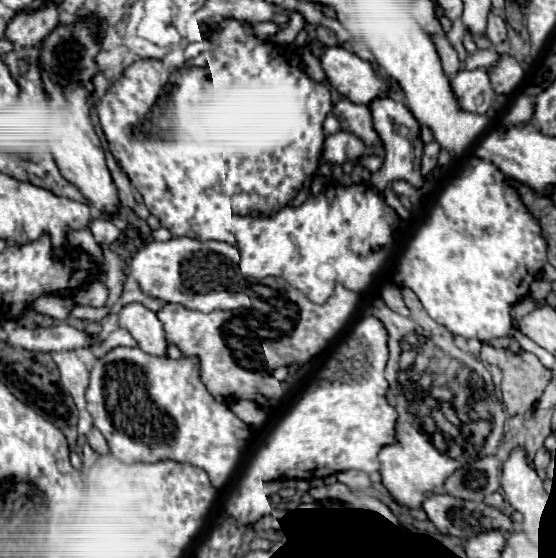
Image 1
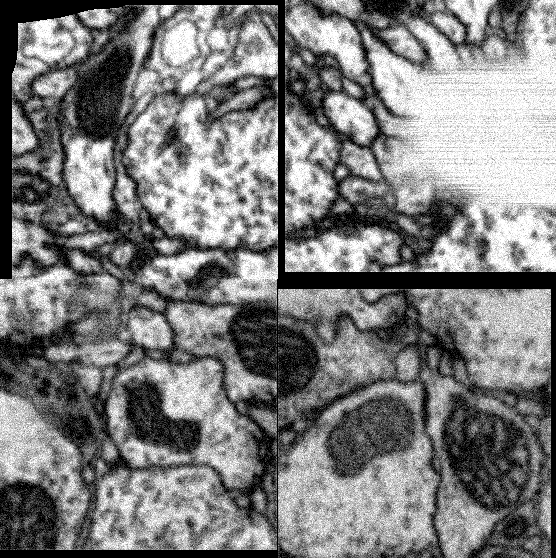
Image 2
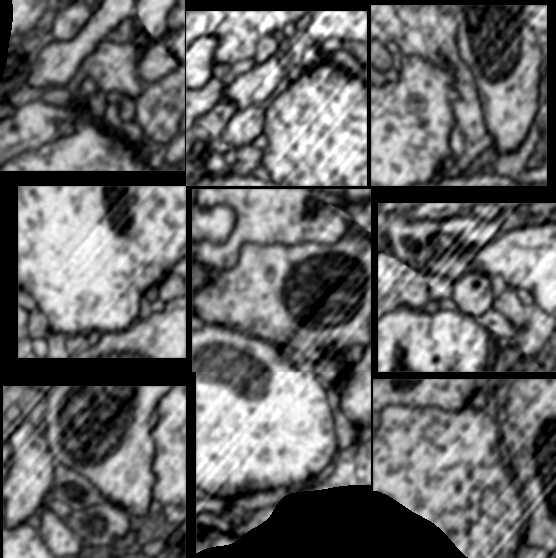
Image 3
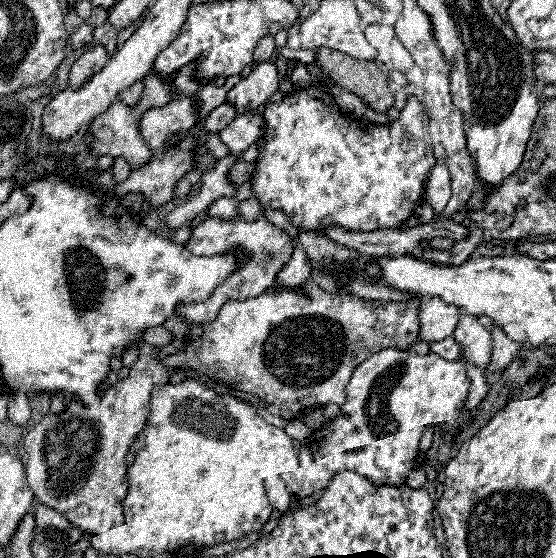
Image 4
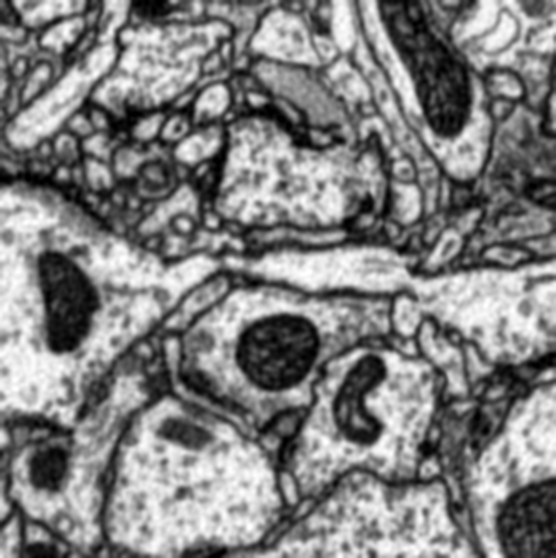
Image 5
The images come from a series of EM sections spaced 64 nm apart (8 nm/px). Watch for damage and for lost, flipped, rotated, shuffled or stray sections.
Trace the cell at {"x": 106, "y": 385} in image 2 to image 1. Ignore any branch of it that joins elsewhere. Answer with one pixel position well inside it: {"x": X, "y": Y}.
{"x": 120, "y": 337}

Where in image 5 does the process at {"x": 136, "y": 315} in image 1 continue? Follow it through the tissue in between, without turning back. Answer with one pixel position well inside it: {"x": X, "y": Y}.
{"x": 406, "y": 313}

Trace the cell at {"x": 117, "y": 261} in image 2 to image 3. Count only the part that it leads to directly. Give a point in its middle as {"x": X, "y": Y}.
{"x": 486, "y": 211}

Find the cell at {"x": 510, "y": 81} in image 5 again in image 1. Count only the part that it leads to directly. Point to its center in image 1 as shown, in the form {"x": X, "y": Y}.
{"x": 26, "y": 29}

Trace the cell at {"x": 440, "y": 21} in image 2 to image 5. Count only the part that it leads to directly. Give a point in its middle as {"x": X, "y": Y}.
{"x": 57, "y": 39}

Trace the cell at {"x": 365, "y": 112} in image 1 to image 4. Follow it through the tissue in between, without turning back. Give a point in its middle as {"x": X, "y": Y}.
{"x": 244, "y": 130}

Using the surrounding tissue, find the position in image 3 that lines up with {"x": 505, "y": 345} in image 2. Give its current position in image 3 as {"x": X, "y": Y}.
{"x": 91, "y": 280}

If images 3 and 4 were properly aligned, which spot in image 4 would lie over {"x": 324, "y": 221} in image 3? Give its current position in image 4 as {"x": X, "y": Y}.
{"x": 311, "y": 282}

